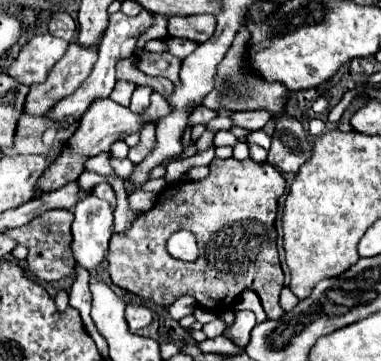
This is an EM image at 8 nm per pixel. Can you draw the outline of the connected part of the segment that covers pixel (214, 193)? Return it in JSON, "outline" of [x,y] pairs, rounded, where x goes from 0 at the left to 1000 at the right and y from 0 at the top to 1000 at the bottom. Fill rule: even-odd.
{"outline":[[[659,438],[643,443],[575,443],[554,449],[554,482],[538,499],[512,504],[465,504],[444,510],[412,548],[407,571],[365,598],[333,648],[312,654],[297,648],[286,676],[286,759],[302,792],[360,814],[381,831],[396,831],[417,848],[449,848],[470,820],[507,820],[528,853],[543,853],[564,870],[585,870],[612,859],[627,831],[627,814],[643,798],[659,798],[685,825],[690,859],[701,864],[706,886],[738,881],[743,853],[732,848],[732,809],[743,798],[743,748],[732,731],[732,704],[722,681],[722,598],[727,598],[727,560],[748,532],[748,493],[706,454],[706,449],[664,449]],[[465,637],[501,637],[517,654],[522,676],[522,715],[512,726],[480,726],[444,709],[433,676],[449,648]]]}

